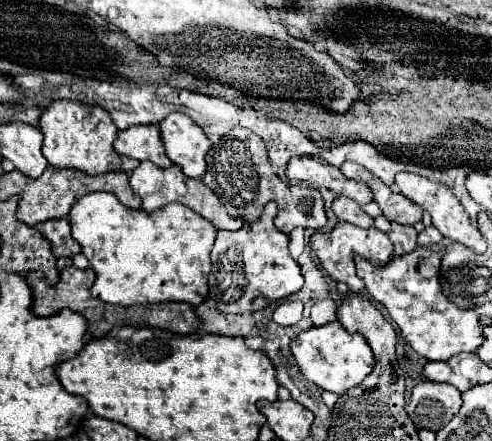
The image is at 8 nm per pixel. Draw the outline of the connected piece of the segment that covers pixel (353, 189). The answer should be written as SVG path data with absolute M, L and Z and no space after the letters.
M295 157L295 159L289 161L285 175L291 181L307 183L311 187L325 187L325 189L333 191L335 195L351 197L359 205L365 205L365 203L373 201L373 193L367 185L361 185L361 183L355 183L355 181L347 179L337 167L325 165L325 161L321 161L321 159Z

